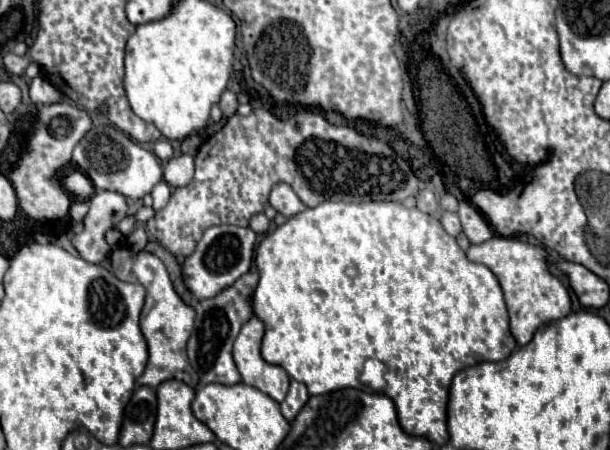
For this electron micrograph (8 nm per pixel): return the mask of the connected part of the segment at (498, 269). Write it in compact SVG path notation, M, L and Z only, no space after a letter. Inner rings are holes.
M493 236L483 244L469 246L467 250L469 260L485 264L499 278L509 310L511 334L515 336L519 346L527 344L539 326L561 320L571 312L571 296L565 284L549 272L547 256L549 256L547 250L539 244L529 244L517 238L503 236Z

